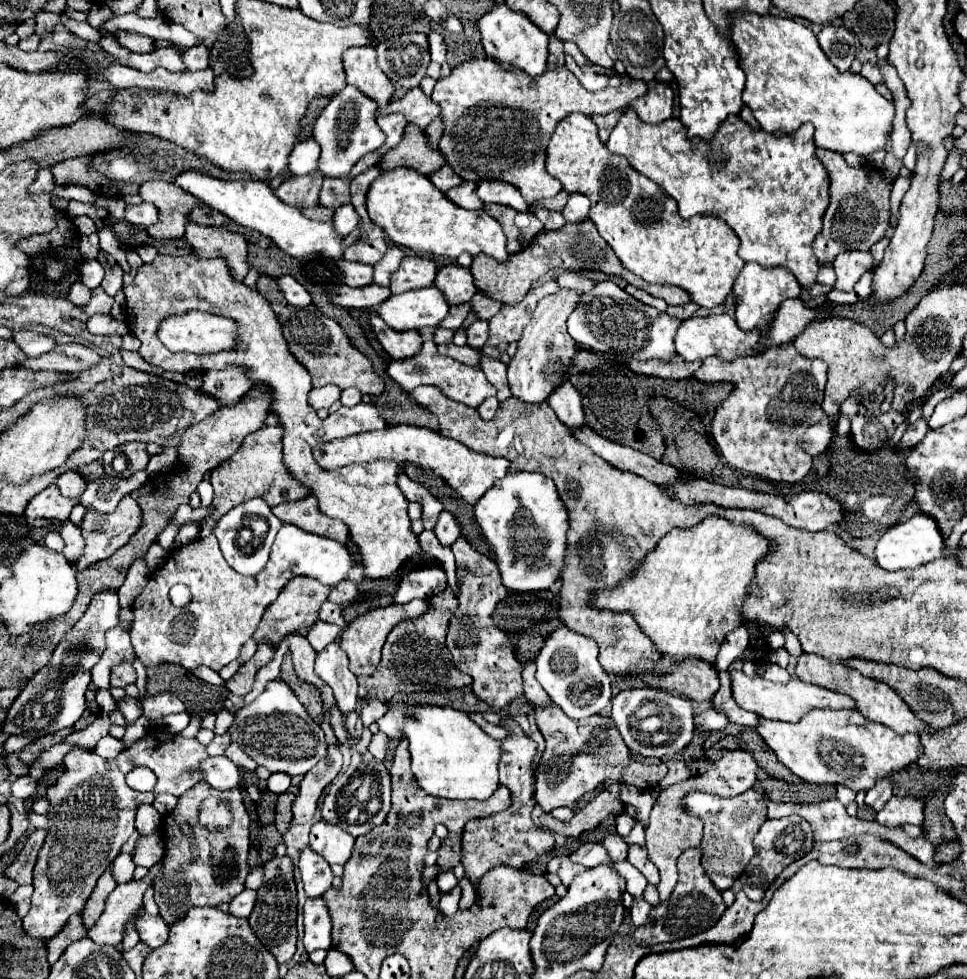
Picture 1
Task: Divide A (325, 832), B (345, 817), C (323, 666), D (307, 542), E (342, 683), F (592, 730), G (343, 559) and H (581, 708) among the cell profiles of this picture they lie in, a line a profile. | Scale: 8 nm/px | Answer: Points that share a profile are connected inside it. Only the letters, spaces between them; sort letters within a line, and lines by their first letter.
A
B
C E
D G
F
H

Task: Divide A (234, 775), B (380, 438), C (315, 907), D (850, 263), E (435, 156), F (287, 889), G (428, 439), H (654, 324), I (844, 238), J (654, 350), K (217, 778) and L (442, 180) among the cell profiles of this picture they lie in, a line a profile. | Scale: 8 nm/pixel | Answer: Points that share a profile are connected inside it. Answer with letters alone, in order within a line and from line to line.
A K
B G
C
D
E
F
H J
I
L

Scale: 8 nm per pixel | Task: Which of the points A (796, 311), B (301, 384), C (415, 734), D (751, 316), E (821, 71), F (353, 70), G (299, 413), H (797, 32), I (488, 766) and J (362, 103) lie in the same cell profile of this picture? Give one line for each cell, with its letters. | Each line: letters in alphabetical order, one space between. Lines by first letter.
A
B G
C I
D
E H
F
J

